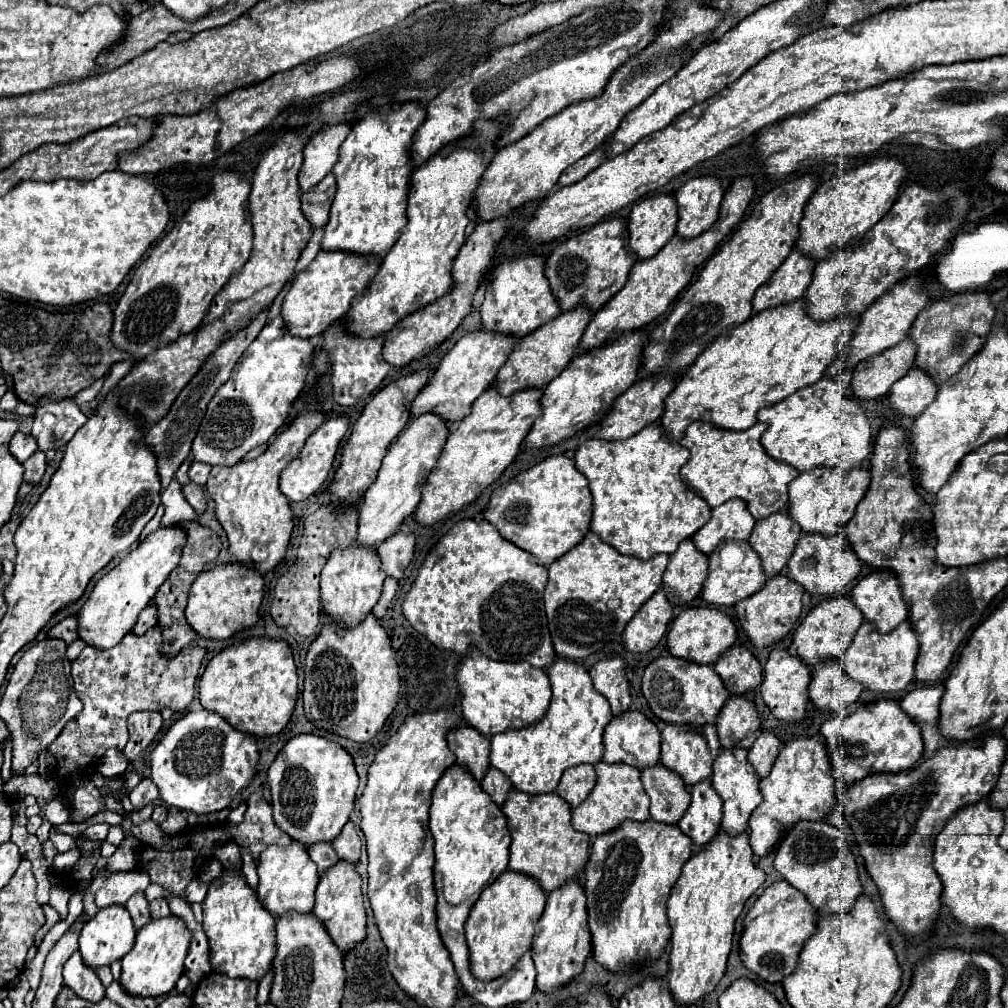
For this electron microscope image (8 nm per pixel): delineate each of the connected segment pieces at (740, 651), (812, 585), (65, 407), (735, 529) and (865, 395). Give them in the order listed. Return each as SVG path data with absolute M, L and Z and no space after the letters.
M732 645L714 665L732 695L746 695L762 683L762 667L754 653L744 645Z
M844 529L836 535L800 535L796 549L788 561L788 577L800 583L812 595L834 595L842 591L854 577L858 577L862 563L858 555L852 551Z
M60 399L36 407L32 435L42 451L64 449L72 435L86 423L86 415L78 409L74 399Z
M730 499L728 503L722 503L720 507L712 509L710 521L700 531L696 531L692 539L696 547L708 555L728 539L748 541L754 523L756 519L748 515L748 507L744 507L740 499Z
M904 339L900 341L896 347L880 353L880 355L874 355L872 359L866 359L866 361L860 361L854 369L854 377L852 377L852 391L856 397L860 399L876 399L876 397L882 397L890 391L890 387L902 379L916 363L916 347L912 347L912 339Z

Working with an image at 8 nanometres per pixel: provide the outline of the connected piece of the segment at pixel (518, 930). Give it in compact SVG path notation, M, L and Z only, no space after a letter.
M506 869L490 887L482 891L466 921L466 941L470 947L472 973L478 979L490 981L504 975L530 949L544 905L546 893L542 891L538 879L510 869Z

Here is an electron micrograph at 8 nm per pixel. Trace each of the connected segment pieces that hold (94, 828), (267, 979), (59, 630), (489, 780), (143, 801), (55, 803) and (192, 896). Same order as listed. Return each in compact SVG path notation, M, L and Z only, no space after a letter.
M96 823L96 825L90 825L84 833L80 833L82 837L86 839L96 839L96 841L104 841L106 835L108 835L108 829L110 825L108 823Z
M268 971L268 973L264 975L264 979L260 979L260 987L258 987L258 1003L260 1003L260 1005L268 1001L268 995L270 995L270 991L272 991L272 979L274 979L274 973L272 973L272 971Z
M68 615L68 617L62 619L60 623L56 623L56 625L50 629L50 637L64 639L66 643L78 639L78 621L76 621L76 615Z
M488 767L486 775L484 775L484 783L480 783L482 789L492 795L492 799L502 805L506 799L508 789L512 787L512 783L508 783L508 779L504 779L504 775L500 775L500 771L496 771L496 767Z
M142 777L140 783L130 793L130 801L136 807L144 807L152 799L158 799L158 797L160 797L160 791L156 791L156 783L152 783L152 779L148 779L148 777Z
M48 799L44 805L44 815L52 823L68 823L68 809L60 803L60 799Z
M197 878L192 880L186 888L186 898L192 903L202 903L208 886L201 879Z

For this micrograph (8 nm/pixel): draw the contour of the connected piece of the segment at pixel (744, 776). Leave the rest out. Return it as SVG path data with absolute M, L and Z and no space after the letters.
M730 747L730 749L720 749L716 763L712 765L712 785L716 787L716 793L724 801L724 815L722 815L722 827L730 835L738 835L744 829L748 829L748 817L750 813L758 807L762 801L762 795L758 791L760 777L756 775L756 769L748 763L748 751L744 747Z

